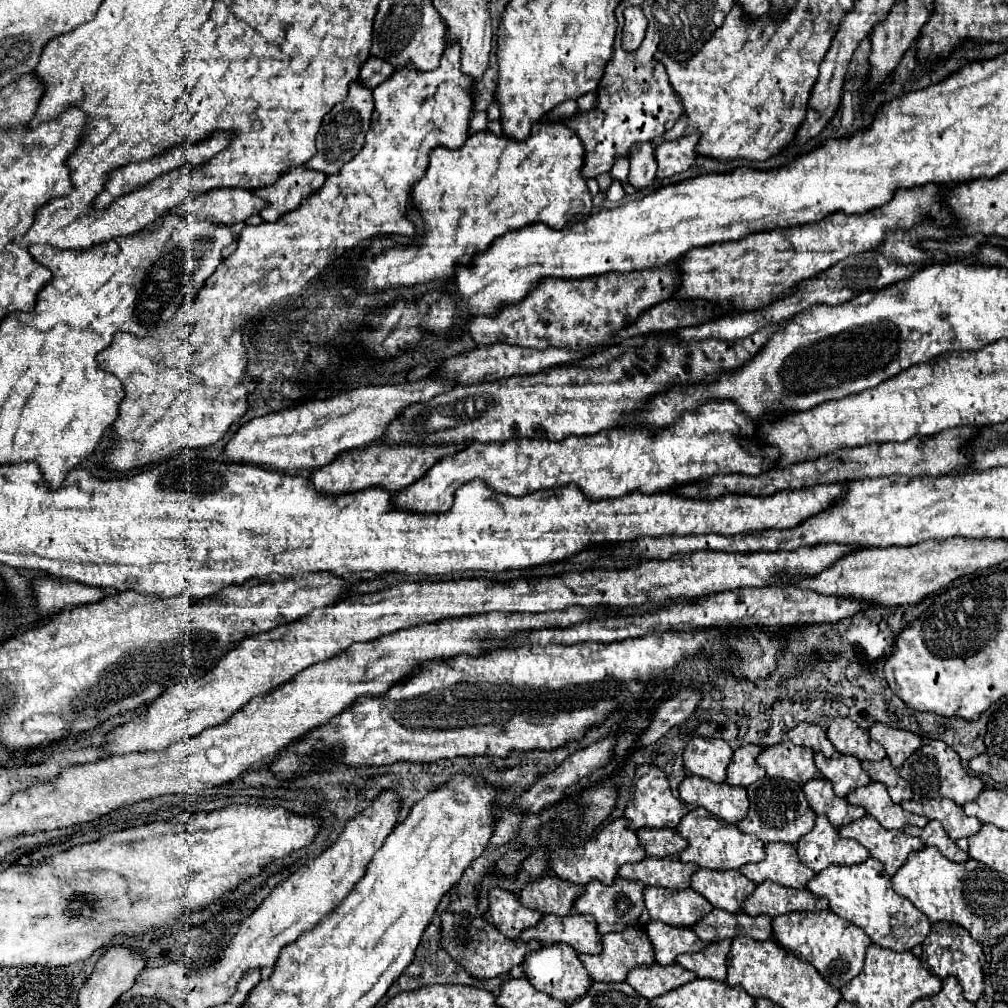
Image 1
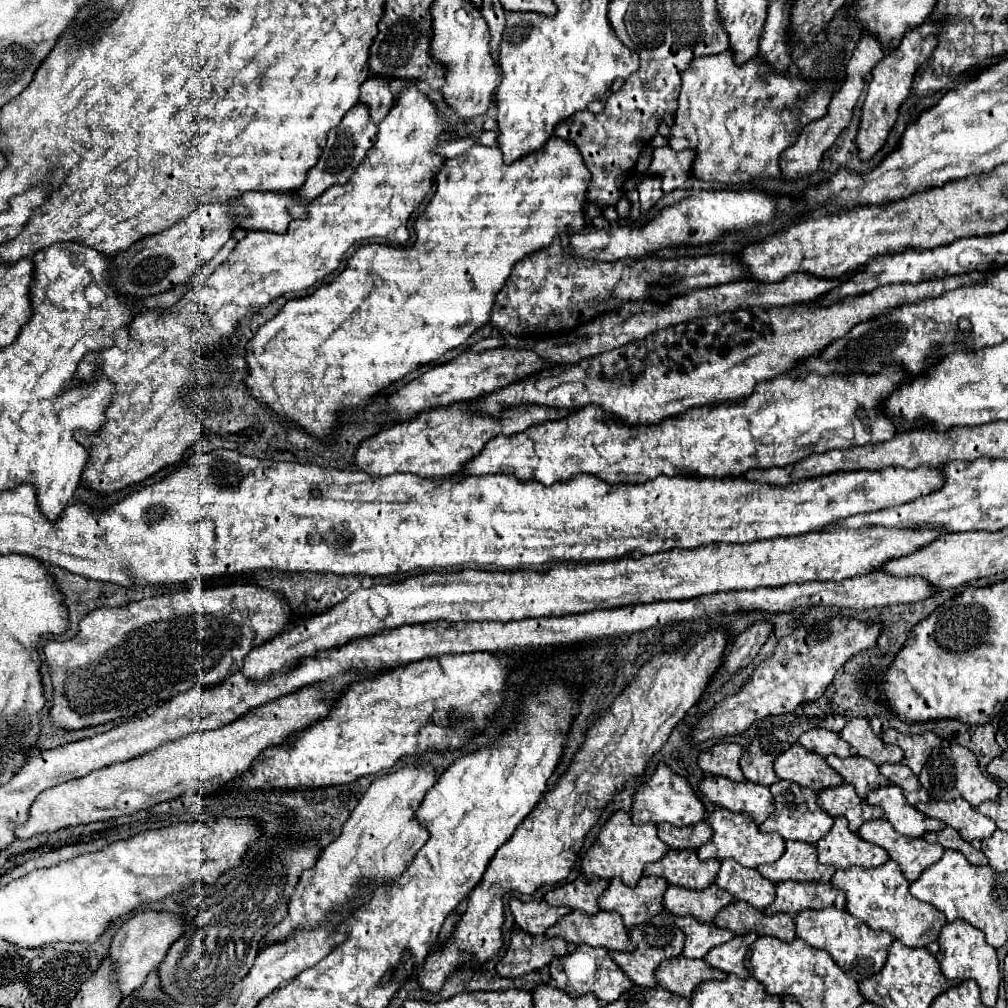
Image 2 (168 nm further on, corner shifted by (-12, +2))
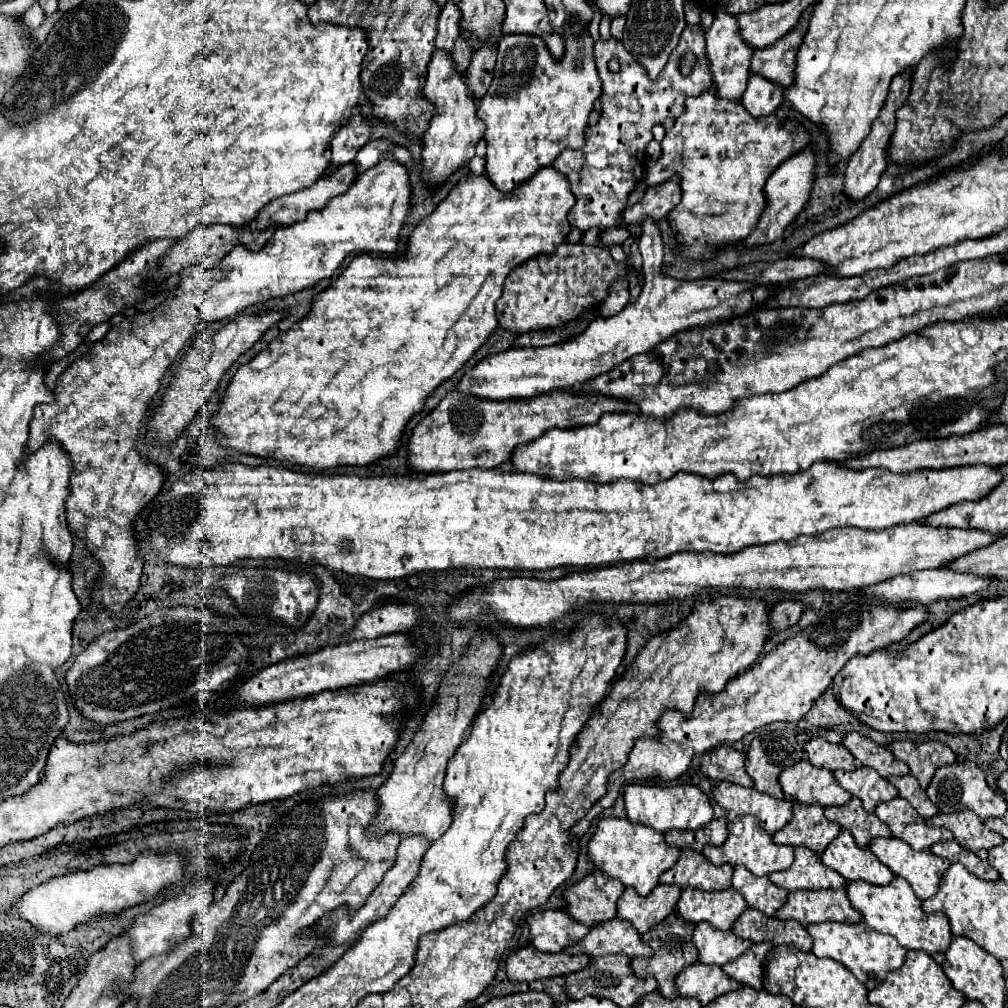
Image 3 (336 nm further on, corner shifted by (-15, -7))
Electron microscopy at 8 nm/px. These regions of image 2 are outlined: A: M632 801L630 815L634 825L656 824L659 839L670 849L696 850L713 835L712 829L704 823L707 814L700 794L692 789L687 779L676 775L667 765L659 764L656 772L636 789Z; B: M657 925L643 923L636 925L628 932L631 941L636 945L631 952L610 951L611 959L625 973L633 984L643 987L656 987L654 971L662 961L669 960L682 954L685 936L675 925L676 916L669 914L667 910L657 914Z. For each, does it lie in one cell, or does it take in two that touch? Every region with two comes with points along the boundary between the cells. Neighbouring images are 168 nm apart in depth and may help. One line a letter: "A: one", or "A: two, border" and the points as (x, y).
A: two, border (703, 821), (701, 820), (687, 826), (675, 826), (664, 821), (656, 824)
B: one

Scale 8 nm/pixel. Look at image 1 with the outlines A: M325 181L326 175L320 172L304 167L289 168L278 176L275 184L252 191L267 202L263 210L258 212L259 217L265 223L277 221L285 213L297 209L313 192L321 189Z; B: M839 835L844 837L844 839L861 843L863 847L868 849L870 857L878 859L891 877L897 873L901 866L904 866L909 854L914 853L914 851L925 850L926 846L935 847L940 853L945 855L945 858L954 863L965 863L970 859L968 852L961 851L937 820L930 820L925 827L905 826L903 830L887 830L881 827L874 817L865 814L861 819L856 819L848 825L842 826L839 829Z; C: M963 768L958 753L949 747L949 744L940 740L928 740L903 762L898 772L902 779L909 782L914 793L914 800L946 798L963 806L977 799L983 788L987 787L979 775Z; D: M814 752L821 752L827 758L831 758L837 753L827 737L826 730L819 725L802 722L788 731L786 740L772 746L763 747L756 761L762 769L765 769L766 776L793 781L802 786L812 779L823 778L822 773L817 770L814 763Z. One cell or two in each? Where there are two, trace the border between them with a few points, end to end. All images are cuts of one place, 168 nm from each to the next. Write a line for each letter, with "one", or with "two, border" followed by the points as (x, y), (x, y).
A: one
B: two, border (901, 830), (906, 834), (916, 836), (926, 845)
C: one
D: two, border (786, 740), (799, 746), (806, 746), (814, 751)

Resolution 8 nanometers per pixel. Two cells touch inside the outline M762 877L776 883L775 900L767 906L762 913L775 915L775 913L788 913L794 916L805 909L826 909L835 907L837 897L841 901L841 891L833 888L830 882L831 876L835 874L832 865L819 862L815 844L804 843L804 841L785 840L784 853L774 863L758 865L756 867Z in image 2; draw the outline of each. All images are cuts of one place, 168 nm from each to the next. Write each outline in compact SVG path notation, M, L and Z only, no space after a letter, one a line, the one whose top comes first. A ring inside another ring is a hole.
M785 840L781 858L774 863L758 865L756 869L773 883L785 880L829 883L835 874L832 865L819 862L815 844L797 840Z
M785 880L776 883L775 900L762 913L788 913L794 916L805 909L826 909L835 907L837 897L841 901L841 891L833 888L831 882L816 883Z

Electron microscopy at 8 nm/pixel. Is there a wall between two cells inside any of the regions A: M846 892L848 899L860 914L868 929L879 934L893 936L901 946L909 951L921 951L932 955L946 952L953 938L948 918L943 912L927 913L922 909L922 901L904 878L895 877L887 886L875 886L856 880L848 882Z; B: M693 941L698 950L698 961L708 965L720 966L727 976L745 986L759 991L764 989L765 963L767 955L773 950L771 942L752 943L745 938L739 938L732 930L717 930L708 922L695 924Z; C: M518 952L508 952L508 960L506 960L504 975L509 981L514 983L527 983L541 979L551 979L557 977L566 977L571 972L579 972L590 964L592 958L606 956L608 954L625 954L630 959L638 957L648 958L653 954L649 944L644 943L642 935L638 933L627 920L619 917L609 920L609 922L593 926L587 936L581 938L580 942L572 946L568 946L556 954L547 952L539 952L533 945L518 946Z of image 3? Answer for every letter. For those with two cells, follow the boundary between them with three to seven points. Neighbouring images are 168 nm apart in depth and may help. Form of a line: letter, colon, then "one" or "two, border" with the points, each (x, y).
A: one
B: two, border (752, 945), (736, 957), (721, 967)
C: two, border (563, 951), (571, 955), (585, 953), (591, 958)

